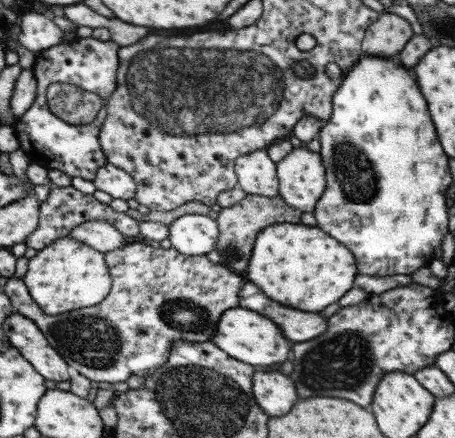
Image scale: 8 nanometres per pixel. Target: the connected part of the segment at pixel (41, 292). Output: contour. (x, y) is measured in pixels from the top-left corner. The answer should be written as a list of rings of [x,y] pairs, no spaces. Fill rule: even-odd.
[[[69,236],[36,251],[36,255],[29,259],[22,281],[41,310],[51,316],[97,306],[112,290],[112,278],[104,253]]]

